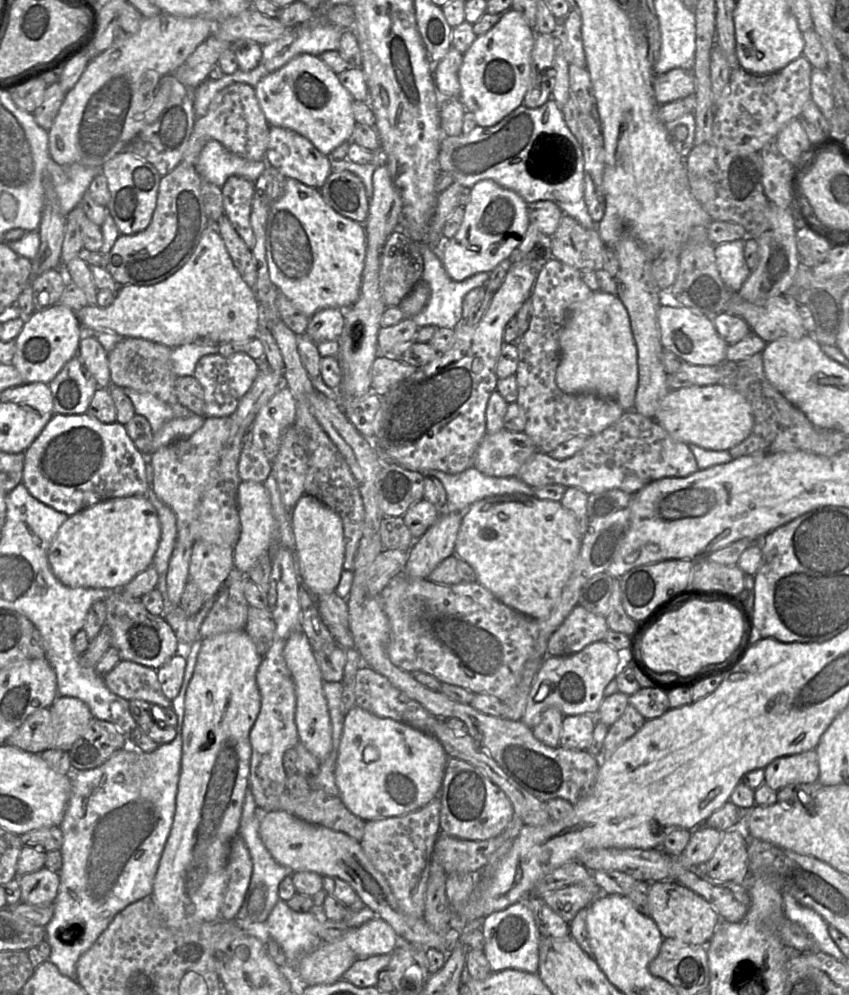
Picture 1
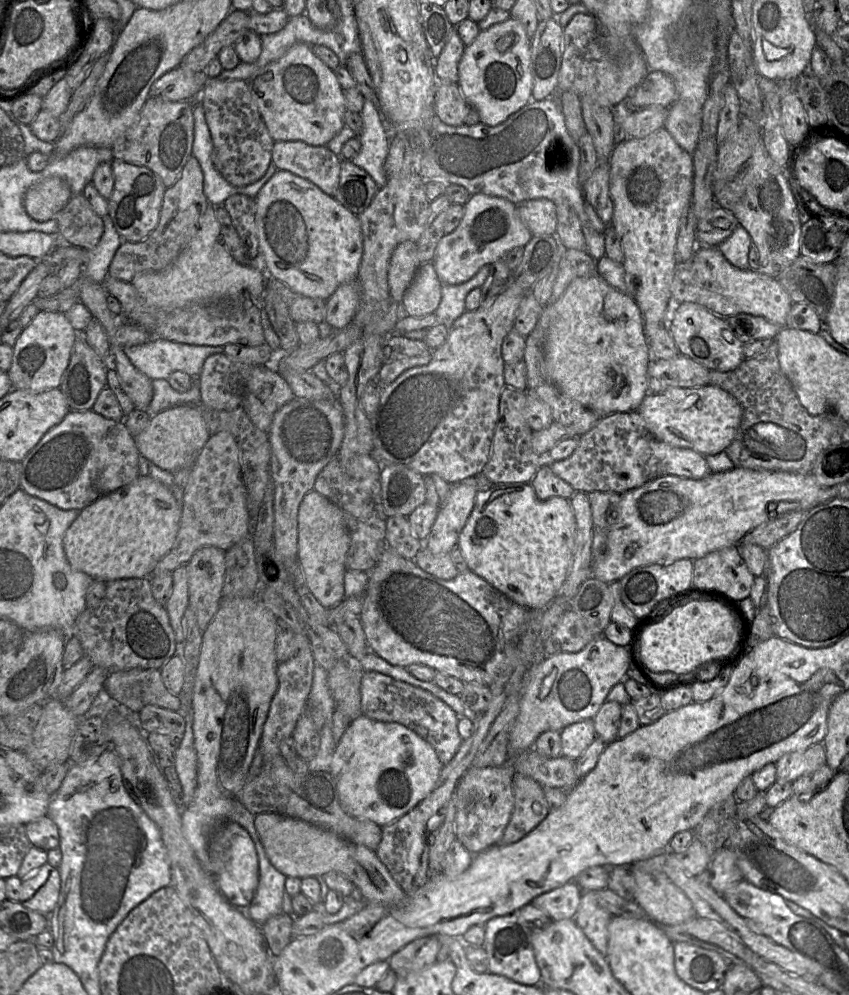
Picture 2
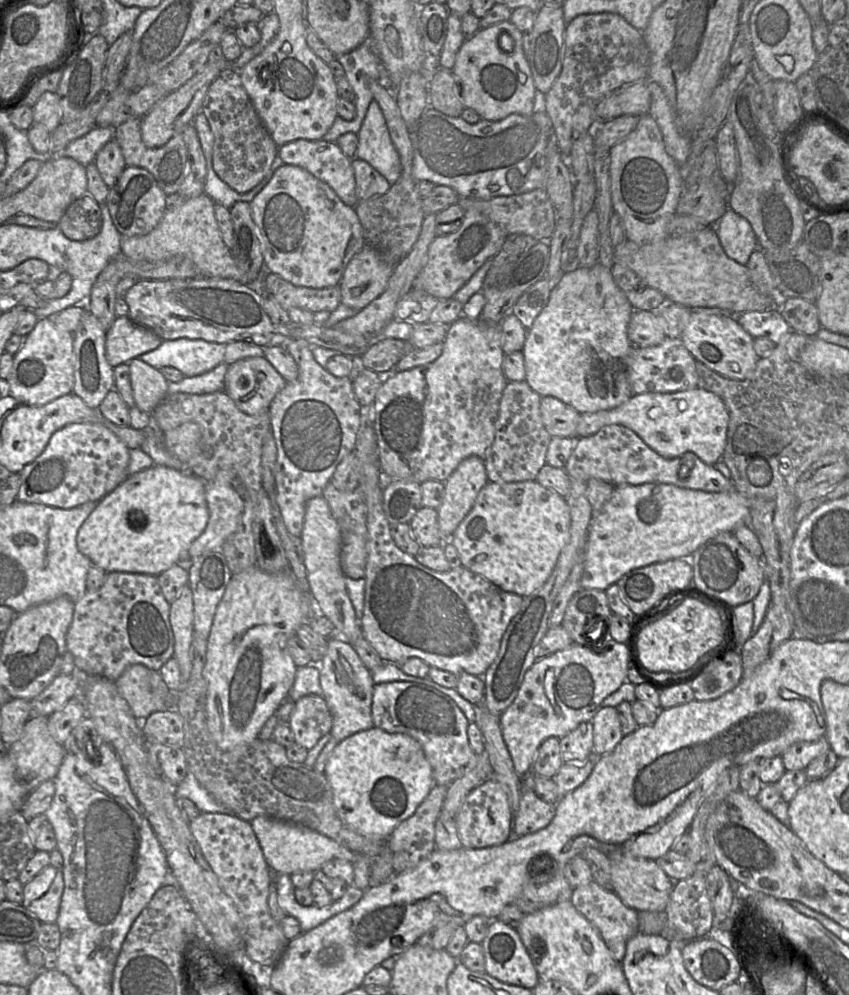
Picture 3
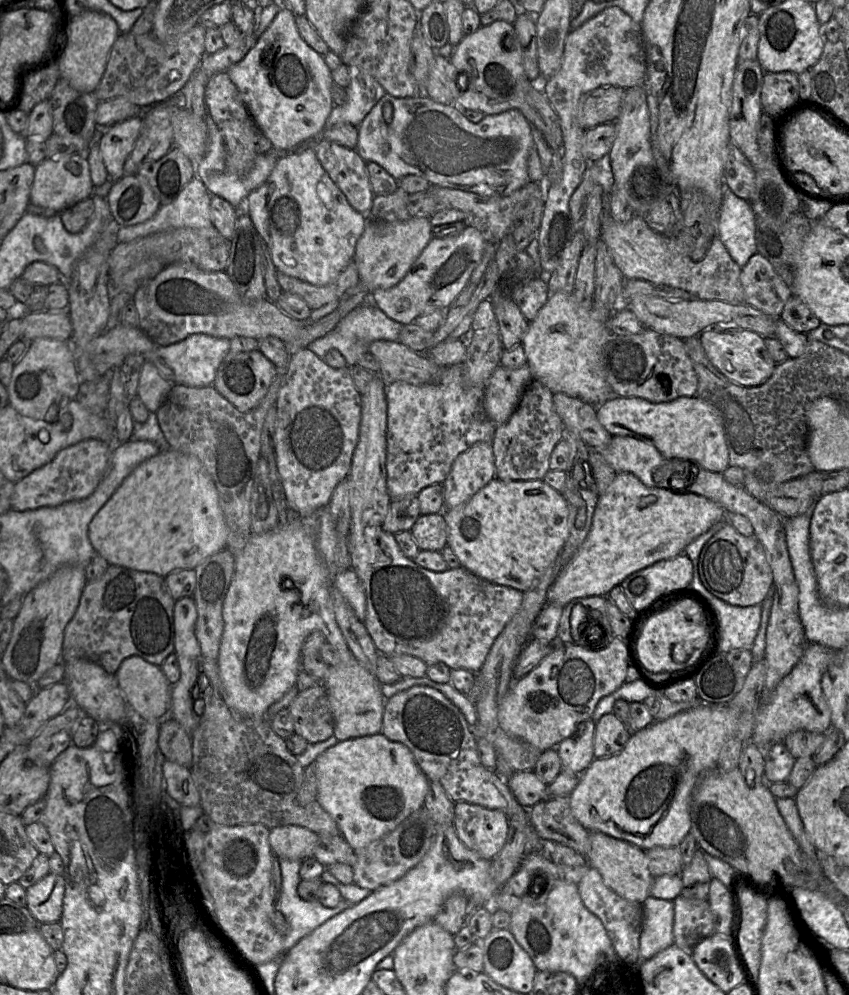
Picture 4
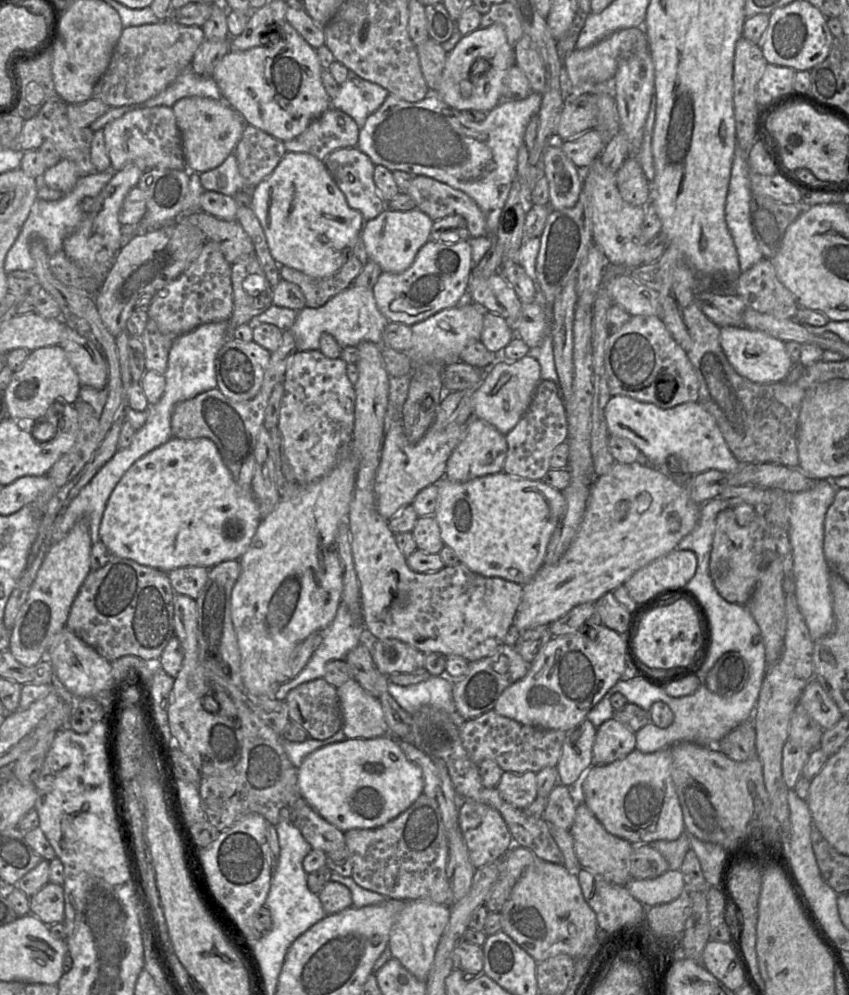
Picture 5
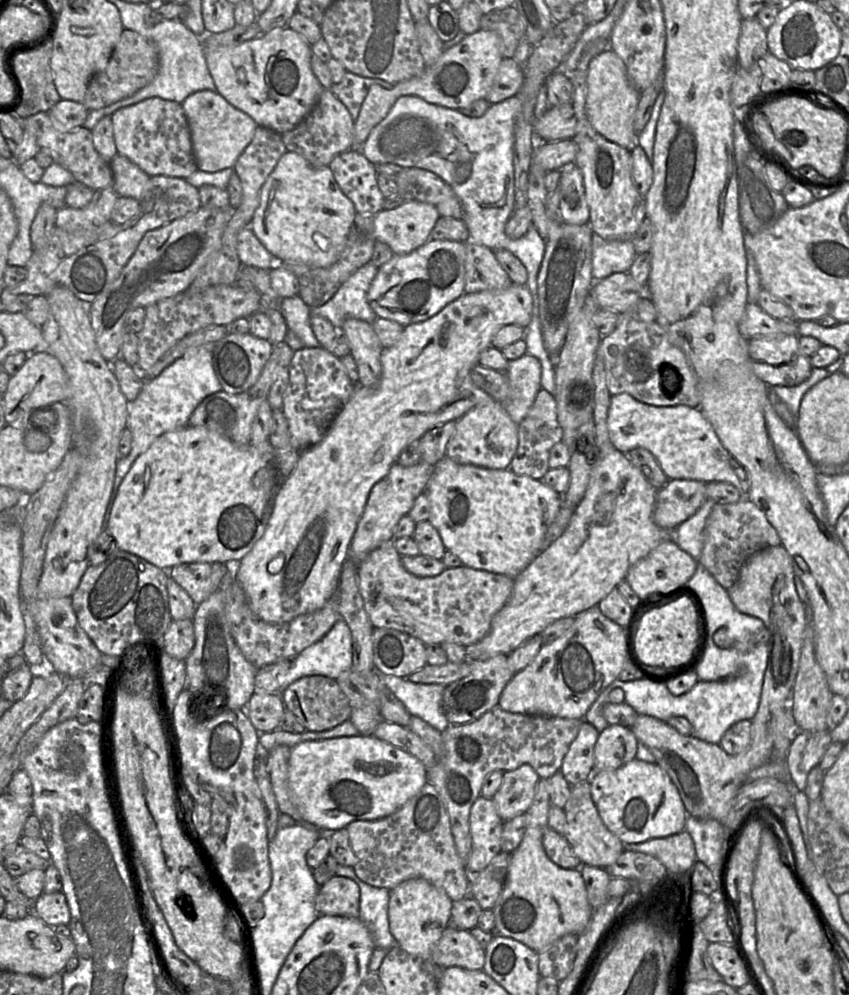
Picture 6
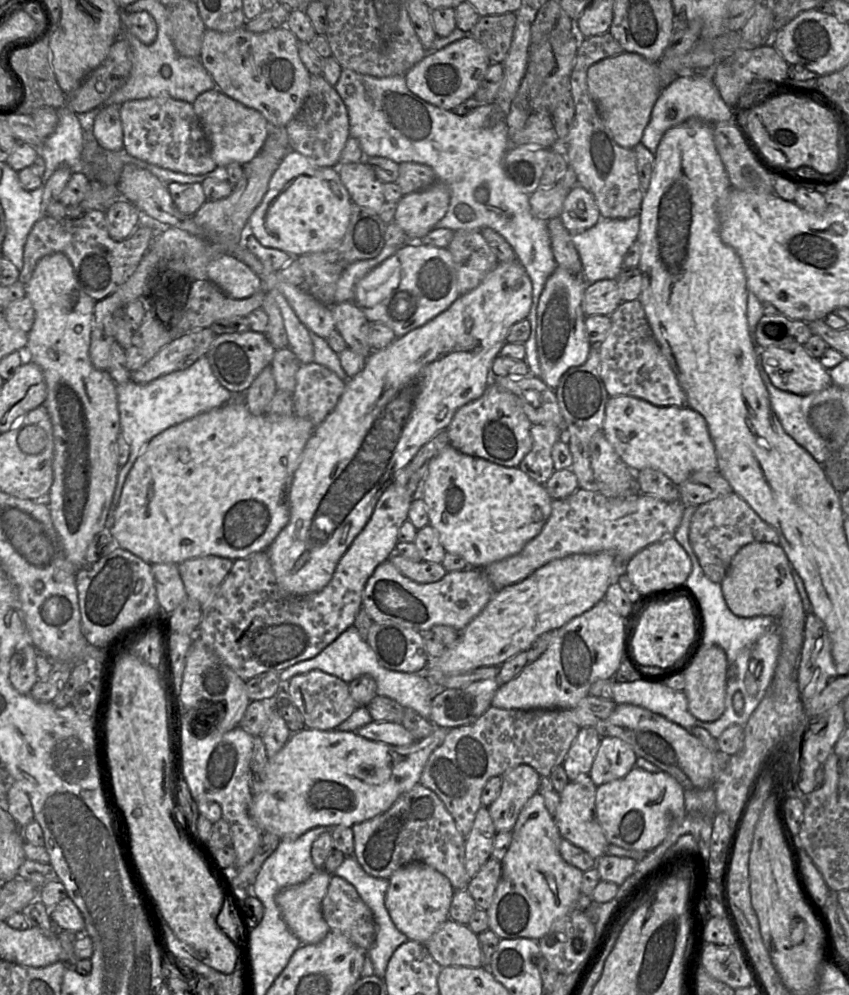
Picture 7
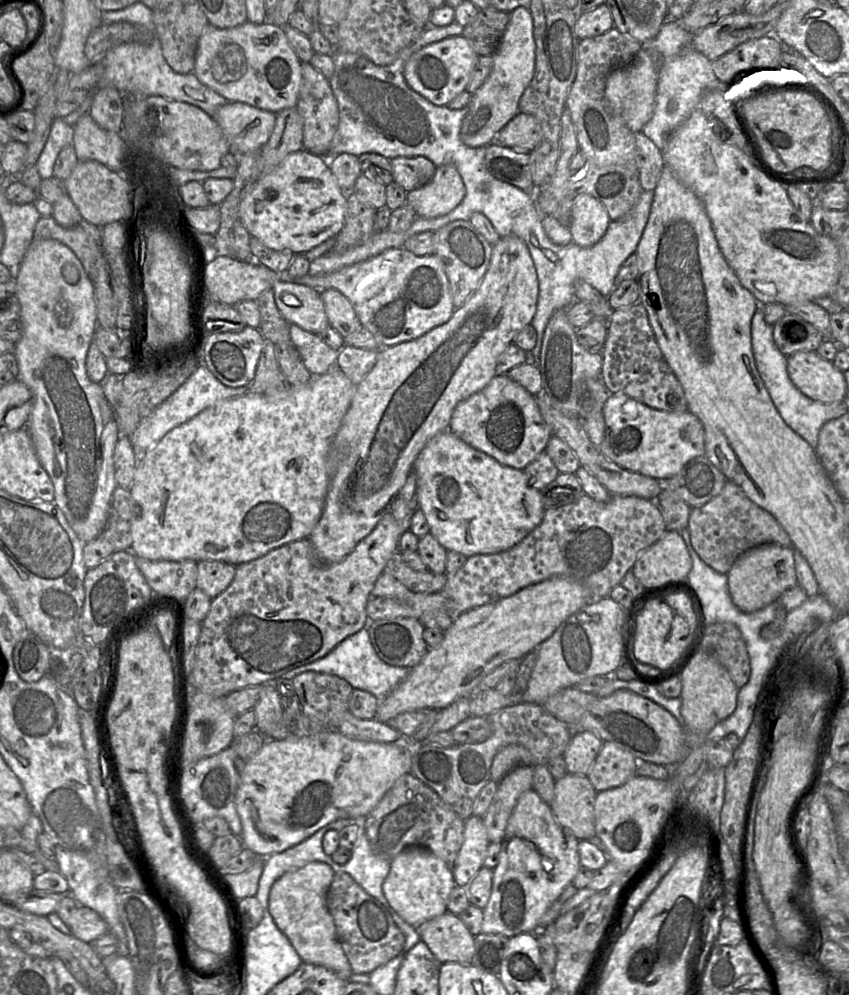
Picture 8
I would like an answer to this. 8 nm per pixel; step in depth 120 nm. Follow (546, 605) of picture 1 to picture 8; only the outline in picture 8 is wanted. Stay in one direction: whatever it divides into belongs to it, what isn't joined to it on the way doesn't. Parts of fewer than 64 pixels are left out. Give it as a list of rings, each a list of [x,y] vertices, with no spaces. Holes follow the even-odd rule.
[[[448,429],[426,443],[417,455],[413,472],[417,478],[418,508],[424,513],[429,532],[447,551],[458,552],[466,557],[511,549],[541,523],[546,511],[542,492],[528,485],[523,470],[499,463]]]

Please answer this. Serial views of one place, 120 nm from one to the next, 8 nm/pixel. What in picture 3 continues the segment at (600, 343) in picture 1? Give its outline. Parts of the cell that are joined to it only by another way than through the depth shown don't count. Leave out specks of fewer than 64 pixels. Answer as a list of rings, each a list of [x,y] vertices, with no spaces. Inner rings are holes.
[[[600,263],[593,267],[578,267],[573,271],[566,271],[552,284],[551,293],[547,305],[535,319],[532,327],[527,331],[526,341],[523,346],[525,360],[526,382],[541,397],[554,397],[575,409],[579,414],[590,414],[602,410],[610,410],[627,402],[632,396],[632,390],[628,380],[629,357],[634,346],[628,338],[628,324],[634,312],[634,308],[624,293],[617,287],[612,278],[611,271]]]

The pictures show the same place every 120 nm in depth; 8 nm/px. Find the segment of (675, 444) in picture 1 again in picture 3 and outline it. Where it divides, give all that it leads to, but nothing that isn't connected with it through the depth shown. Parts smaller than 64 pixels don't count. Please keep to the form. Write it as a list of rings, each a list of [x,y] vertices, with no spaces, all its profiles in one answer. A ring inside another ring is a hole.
[[[618,424],[605,426],[592,436],[576,439],[564,470],[571,478],[587,482],[593,478],[600,479],[615,487],[663,483],[705,492],[734,489],[730,478],[726,478],[715,466],[704,463],[694,453],[687,452],[676,458],[664,458],[631,429]]]

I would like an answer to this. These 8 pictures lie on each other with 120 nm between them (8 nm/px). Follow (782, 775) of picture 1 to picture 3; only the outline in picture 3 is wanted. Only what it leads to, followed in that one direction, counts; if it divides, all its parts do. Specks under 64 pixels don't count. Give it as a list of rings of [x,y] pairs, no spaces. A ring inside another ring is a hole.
[[[823,736],[814,742],[795,743],[781,757],[786,771],[805,770],[811,761],[829,750],[829,742]]]

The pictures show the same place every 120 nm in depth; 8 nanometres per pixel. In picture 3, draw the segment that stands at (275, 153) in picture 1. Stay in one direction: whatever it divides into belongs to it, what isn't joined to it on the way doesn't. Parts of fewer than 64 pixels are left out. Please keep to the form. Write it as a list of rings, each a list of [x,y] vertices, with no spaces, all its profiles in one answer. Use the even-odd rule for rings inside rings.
[[[297,139],[279,147],[277,155],[282,159],[284,164],[301,167],[328,184],[346,205],[353,208],[357,205],[355,176],[351,159],[343,154],[336,142],[327,142],[322,139]]]

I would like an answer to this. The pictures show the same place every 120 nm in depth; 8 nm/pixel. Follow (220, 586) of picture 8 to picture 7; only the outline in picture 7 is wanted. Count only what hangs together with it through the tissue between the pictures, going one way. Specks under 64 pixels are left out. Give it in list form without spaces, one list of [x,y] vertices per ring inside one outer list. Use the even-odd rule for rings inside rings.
[[[208,555],[178,564],[187,595],[203,605],[226,578],[233,563],[229,558]]]

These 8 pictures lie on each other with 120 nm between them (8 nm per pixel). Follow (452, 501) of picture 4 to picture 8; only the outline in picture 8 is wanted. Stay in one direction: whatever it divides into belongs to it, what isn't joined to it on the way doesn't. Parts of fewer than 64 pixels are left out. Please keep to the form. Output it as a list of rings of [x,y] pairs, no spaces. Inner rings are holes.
[[[507,374],[495,375],[485,388],[461,401],[452,413],[448,430],[499,463],[521,470],[546,450],[553,436],[535,395]]]

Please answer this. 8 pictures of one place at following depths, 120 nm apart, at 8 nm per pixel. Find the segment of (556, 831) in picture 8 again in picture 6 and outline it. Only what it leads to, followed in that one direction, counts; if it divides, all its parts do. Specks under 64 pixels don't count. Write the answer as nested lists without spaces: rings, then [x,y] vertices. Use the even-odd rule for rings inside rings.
[[[540,778],[532,804],[525,812],[527,828],[516,850],[511,853],[504,888],[492,909],[495,932],[517,940],[532,950],[545,950],[557,939],[567,935],[580,935],[593,913],[580,869],[564,869],[547,856],[542,837],[548,827],[550,797],[548,780]]]

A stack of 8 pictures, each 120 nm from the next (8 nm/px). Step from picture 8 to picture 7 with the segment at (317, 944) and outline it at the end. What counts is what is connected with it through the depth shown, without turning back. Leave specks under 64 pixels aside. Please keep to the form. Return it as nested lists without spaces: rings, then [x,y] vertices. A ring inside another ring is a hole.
[[[320,869],[306,881],[280,890],[275,897],[283,920],[302,944],[317,944],[330,932],[330,928],[323,918],[321,905],[331,876],[324,869]]]

